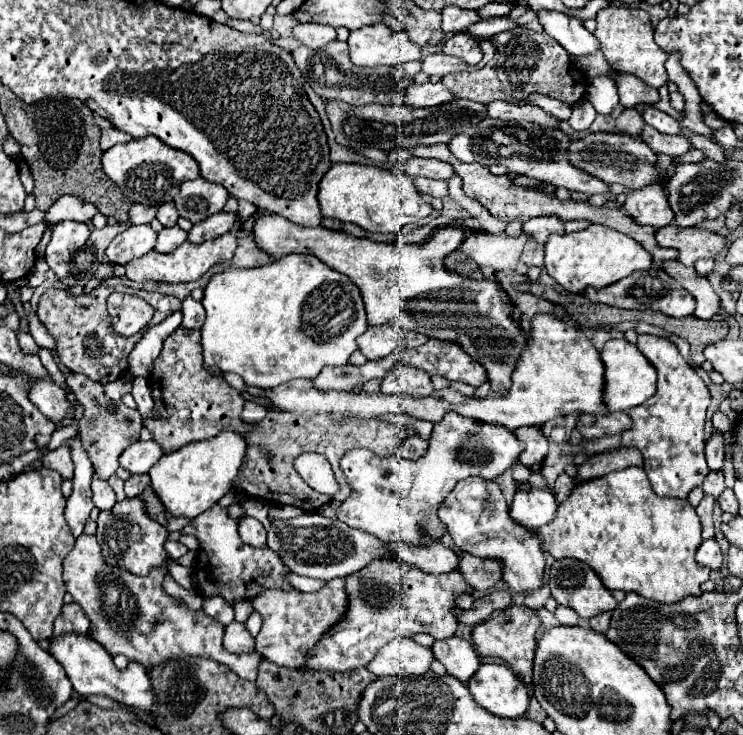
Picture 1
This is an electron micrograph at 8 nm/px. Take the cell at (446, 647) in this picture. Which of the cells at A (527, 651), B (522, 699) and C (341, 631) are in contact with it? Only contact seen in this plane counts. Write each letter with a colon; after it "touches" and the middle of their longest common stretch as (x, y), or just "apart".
A: touches (475, 648)
B: touches (474, 673)
C: touches (446, 637)

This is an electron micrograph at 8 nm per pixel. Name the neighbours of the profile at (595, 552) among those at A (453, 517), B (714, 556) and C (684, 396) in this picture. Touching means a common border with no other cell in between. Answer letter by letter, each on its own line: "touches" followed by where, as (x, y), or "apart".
A: touches (534, 535)
B: touches (698, 561)
C: touches (655, 491)

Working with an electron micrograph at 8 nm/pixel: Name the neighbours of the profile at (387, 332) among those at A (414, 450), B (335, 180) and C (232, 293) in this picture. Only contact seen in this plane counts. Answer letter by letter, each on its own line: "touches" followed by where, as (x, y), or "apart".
A: apart
B: apart
C: touches (360, 335)

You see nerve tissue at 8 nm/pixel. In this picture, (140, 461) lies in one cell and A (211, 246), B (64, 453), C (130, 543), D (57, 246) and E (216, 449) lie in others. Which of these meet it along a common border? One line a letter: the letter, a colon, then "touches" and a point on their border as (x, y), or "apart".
A: apart
B: apart
C: apart
D: apart
E: touches (155, 462)

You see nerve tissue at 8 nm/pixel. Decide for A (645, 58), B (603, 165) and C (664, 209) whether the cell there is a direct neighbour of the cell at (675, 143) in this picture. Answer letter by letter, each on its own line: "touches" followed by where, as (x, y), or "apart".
A: apart
B: touches (647, 145)
C: apart

